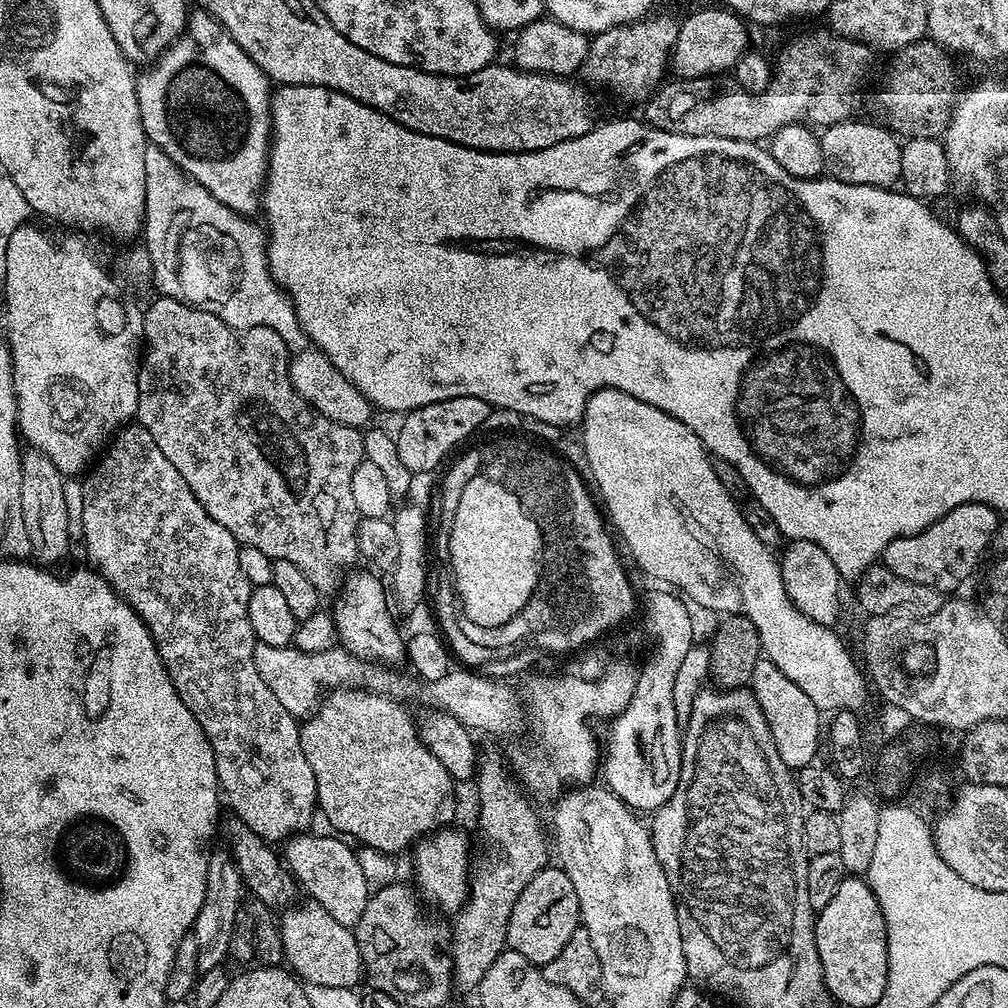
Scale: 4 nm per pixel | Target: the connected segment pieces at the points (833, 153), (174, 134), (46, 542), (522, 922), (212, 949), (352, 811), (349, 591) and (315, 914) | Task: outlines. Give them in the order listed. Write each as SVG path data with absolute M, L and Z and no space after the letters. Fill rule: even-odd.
M853 118L827 125L820 134L822 158L827 175L834 180L858 186L892 188L900 184L902 146L899 139L883 125L858 122Z
M203 10L189 15L182 35L136 78L145 137L157 144L181 172L206 186L218 202L241 214L252 214L248 212L257 211L262 204L272 139L273 91L268 75Z
M35 450L23 453L21 468L22 518L25 519L26 534L32 547L31 555L41 565L56 566L56 563L67 554L70 545L64 493L65 477L60 475L60 471L50 462L50 458L46 458L46 454Z
M549 866L534 874L534 878L526 882L526 890L518 894L518 902L514 902L514 914L510 914L507 947L513 952L522 954L522 958L526 958L531 964L543 966L554 962L554 958L564 949L566 942L570 942L570 934L574 934L574 930L579 927L581 922L578 894L570 883L570 878L566 878L561 868Z
M213 851L206 866L206 898L198 918L192 923L191 935L198 942L198 970L204 973L223 965L229 959L230 938L234 934L234 922L242 915L242 905L246 900L244 879L240 877L238 866L231 851Z
M338 688L324 697L320 707L303 721L300 730L306 762L314 770L316 803L332 827L329 829L389 854L407 853L421 838L451 825L456 816L457 785L446 766L420 740L414 716L400 704L403 703L399 699L381 696L379 692Z
M352 570L347 573L346 579L343 581L342 587L339 589L338 597L340 601L330 608L334 622L336 623L336 634L339 643L346 649L347 652L353 652L360 660L369 662L379 662L385 666L399 665L399 660L403 661L406 656L406 640L402 635L400 637L400 628L396 625L396 620L392 617L392 608L388 605L390 596L387 592L384 593L386 584L379 580L377 573L372 570L368 572L356 572Z
M315 902L293 903L279 917L284 959L287 967L305 985L355 989L364 976L364 963L358 950L356 933Z

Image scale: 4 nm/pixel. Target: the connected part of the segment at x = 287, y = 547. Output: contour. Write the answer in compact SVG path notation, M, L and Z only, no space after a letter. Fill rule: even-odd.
M157 295L157 300L144 313L144 338L142 341L142 359L138 365L138 406L135 419L139 427L146 429L150 438L170 458L174 470L182 474L186 486L198 498L198 502L230 534L234 534L236 543L254 550L262 550L271 560L285 560L294 562L310 582L321 594L335 593L345 579L346 570L353 567L358 560L360 546L358 544L358 526L362 519L358 506L354 506L354 490L350 485L354 483L354 470L358 470L361 460L364 459L364 438L359 428L342 426L322 413L316 411L307 400L303 400L294 390L292 379L288 373L290 363L290 349L286 342L282 342L282 334L278 330L270 330L266 326L254 326L243 330L233 330L222 318L210 314L201 308L193 308L183 300L176 300L173 296Z

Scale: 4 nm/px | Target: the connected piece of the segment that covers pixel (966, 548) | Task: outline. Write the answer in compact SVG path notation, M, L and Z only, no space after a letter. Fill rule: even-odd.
M970 502L969 504L963 504L962 506L954 506L954 510L950 510L950 514L946 514L938 522L934 522L930 526L926 526L926 530L915 532L912 536L899 536L898 539L896 539L894 542L887 544L886 547L884 547L882 563L884 567L891 568L894 574L898 574L898 578L906 578L906 582L918 582L924 586L930 586L932 584L934 586L934 590L938 590L939 592L943 592L945 594L951 593L951 588L958 587L959 584L962 583L963 580L966 579L967 576L975 570L976 563L979 562L980 555L982 555L983 552L987 550L988 544L990 548L990 545L993 543L994 537L996 535L996 530L1000 527L1000 521L1001 517L997 515L995 511L989 510L985 504Z

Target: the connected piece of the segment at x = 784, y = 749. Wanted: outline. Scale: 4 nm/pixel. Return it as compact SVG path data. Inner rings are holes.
M766 658L757 662L756 669L752 672L750 688L756 693L761 705L769 708L770 734L782 762L786 762L786 766L793 770L805 768L806 765L813 763L817 759L816 751L820 748L820 719L822 719L820 708L814 706L814 702L806 698L806 693L798 690L798 686L794 686L794 682L790 682L790 678L786 678L786 674L779 672L774 662Z

